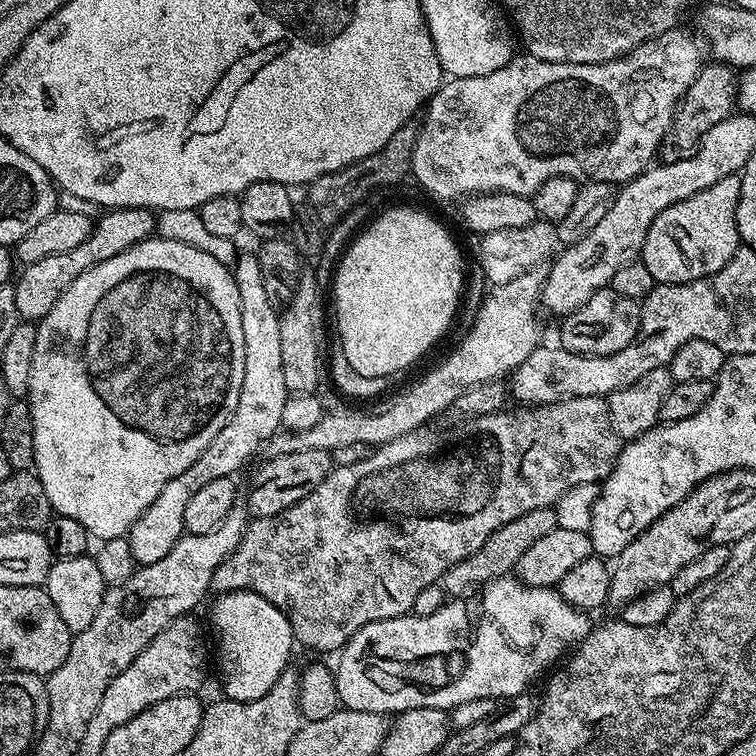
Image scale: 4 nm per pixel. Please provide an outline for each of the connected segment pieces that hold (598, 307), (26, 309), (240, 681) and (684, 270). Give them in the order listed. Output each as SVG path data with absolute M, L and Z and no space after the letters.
M611 286L598 290L578 310L563 317L560 328L559 347L570 350L574 354L590 354L591 356L609 356L618 354L618 350L626 350L640 329L641 301L625 298Z
M118 208L103 213L104 217L97 219L92 226L92 232L80 246L70 250L69 253L54 254L53 257L44 257L41 261L27 265L20 277L14 280L14 302L16 303L16 315L24 322L38 322L58 302L58 298L78 277L86 270L90 270L98 262L106 262L106 258L114 258L114 254L122 254L122 250L130 250L130 246L141 244L143 240L149 239L156 231L157 213L151 208Z
M225 592L215 597L212 604L212 628L216 631L216 640L220 643L220 676L224 679L223 695L229 700L238 702L254 702L254 698L262 698L278 682L278 678L289 667L294 649L292 627L282 610L266 598L253 592Z
M739 175L722 178L722 182L714 182L714 186L706 186L706 190L698 190L698 194L690 194L690 198L682 198L682 202L674 202L674 206L666 206L662 214L650 222L650 231L646 234L646 242L640 251L640 259L644 261L646 270L654 274L657 284L685 284L712 276L742 247L742 241L736 229L736 211L740 197Z

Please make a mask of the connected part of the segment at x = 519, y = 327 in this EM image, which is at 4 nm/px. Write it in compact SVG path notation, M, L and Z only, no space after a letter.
M533 270L514 278L514 282L495 285L492 293L481 302L472 320L472 329L461 338L460 345L421 380L394 393L389 400L381 399L381 404L373 412L350 410L345 415L324 415L316 426L308 430L281 430L267 441L267 455L294 454L298 450L331 450L350 446L350 442L379 446L435 421L432 419L439 412L447 413L453 402L475 384L507 377L515 368L522 366L526 358L530 358L535 348L541 347L540 320L536 311L539 313L542 308L540 291L544 288L544 278L543 271Z

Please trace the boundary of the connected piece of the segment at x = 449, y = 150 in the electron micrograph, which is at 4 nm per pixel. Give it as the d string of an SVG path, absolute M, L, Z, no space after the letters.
M677 26L666 34L658 34L653 40L642 42L624 56L601 64L546 62L527 54L517 54L513 56L510 63L502 66L502 70L494 70L494 74L457 76L445 79L439 90L428 101L426 111L423 113L423 116L425 115L424 125L422 123L419 125L414 142L411 179L416 179L430 195L437 196L440 200L457 200L457 202L470 196L479 196L485 192L505 192L506 194L518 194L531 198L535 196L540 185L559 176L565 176L577 182L592 181L594 183L608 183L613 186L627 184L635 176L640 176L646 169L652 167L660 150L660 143L663 142L664 136L670 130L672 119L676 117L676 107L680 105L680 99L686 94L686 90L690 90L690 82L694 82L694 78L698 78L700 69L705 63L706 56L702 51L701 41L691 31L689 31L690 33L683 32L682 29L683 27Z

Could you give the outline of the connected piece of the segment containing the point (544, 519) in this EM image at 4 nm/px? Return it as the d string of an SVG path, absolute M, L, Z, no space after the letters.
M555 507L530 510L530 514L522 514L522 518L514 518L514 522L506 522L506 526L494 530L494 534L490 534L490 538L486 538L486 542L482 542L482 546L474 550L474 554L470 554L470 558L462 558L462 562L446 570L442 581L445 593L452 598L464 598L492 580L509 575L515 569L518 558L526 554L527 548L533 542L538 542L538 538L550 534L550 530L555 528L557 528Z

